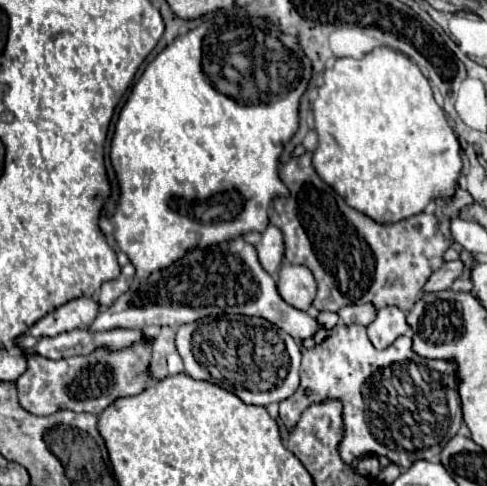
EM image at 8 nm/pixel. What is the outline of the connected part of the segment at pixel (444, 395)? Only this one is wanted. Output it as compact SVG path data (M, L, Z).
M336 324L334 328L330 330L320 330L318 334L318 340L310 344L310 338L308 340L302 340L300 342L300 350L302 350L302 366L300 366L300 388L292 394L292 398L286 398L284 402L280 402L280 420L286 424L288 430L292 430L300 418L300 414L314 402L320 402L320 400L326 400L326 398L338 398L342 400L344 404L344 424L346 424L346 434L344 434L344 440L340 442L340 456L346 464L352 464L356 458L362 458L362 456L368 456L368 454L376 454L376 456L388 456L394 464L402 466L402 468L408 468L412 466L412 462L418 462L420 458L428 458L428 460L438 460L440 456L440 450L448 444L448 440L452 436L456 436L460 424L462 424L462 410L460 410L460 396L458 396L458 380L456 380L456 372L454 372L454 366L446 360L428 360L428 358L422 358L418 354L412 352L412 340L408 336L400 336L390 348L386 350L376 350L372 346L372 342L368 340L366 336L366 328L364 326L344 326L344 324Z

